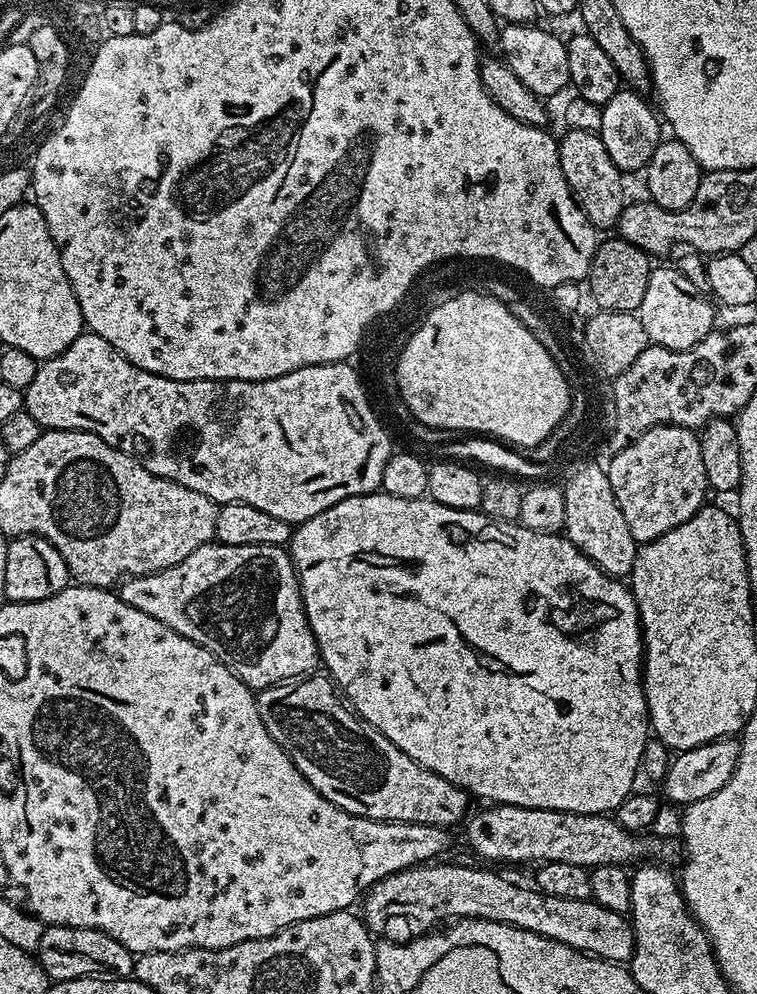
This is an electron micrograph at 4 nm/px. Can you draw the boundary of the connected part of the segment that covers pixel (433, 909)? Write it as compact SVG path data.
M444 862L407 868L372 885L363 901L362 911L362 919L368 925L369 932L385 932L389 941L403 944L453 918L493 920L542 934L556 944L570 946L574 952L586 952L600 960L609 960L611 964L627 965L631 961L636 939L625 913L606 910L606 906L598 906L593 900L554 898L532 886L519 888L514 881L496 872L487 872L484 868L440 863Z

